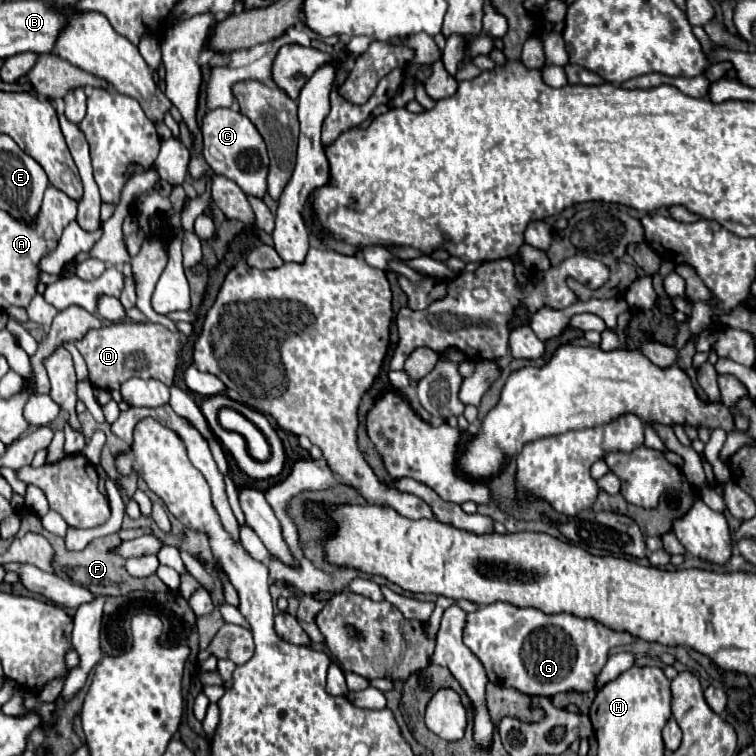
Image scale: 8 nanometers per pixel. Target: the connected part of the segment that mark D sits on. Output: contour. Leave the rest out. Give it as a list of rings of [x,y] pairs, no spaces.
[[[118,322],[102,326],[98,330],[88,330],[84,338],[74,342],[80,354],[84,356],[90,372],[90,382],[102,390],[120,388],[132,376],[138,378],[156,378],[170,386],[174,380],[174,370],[178,364],[180,334],[170,332],[162,324],[138,324],[138,322]]]

